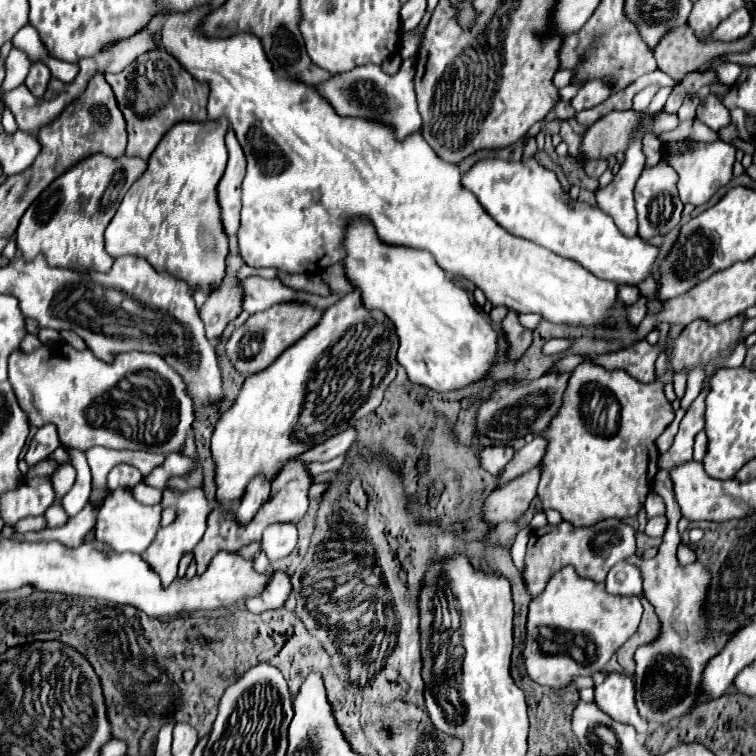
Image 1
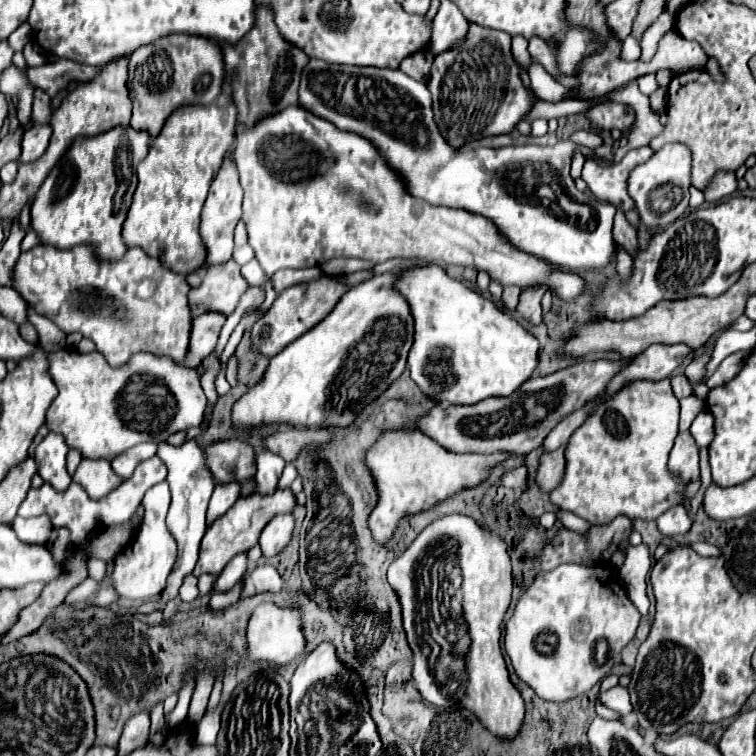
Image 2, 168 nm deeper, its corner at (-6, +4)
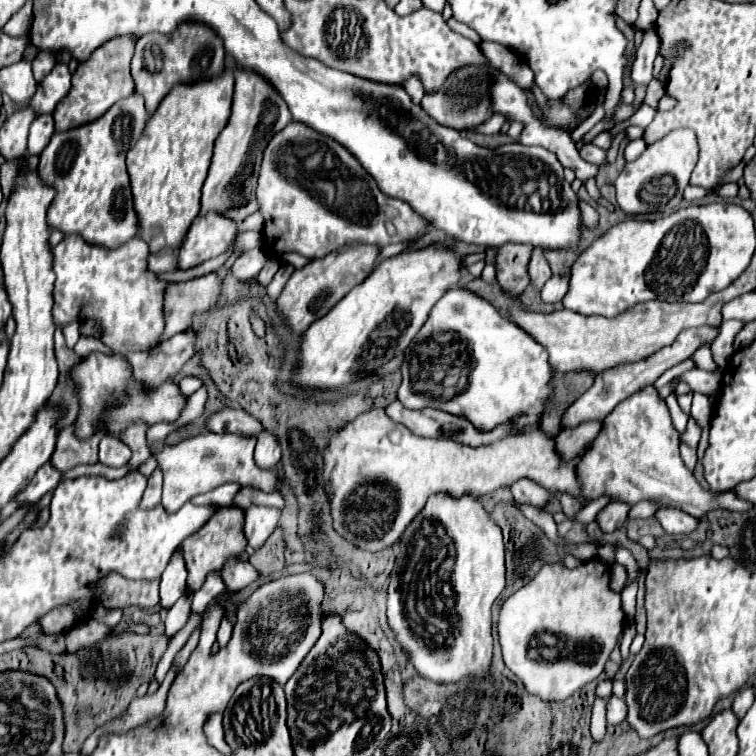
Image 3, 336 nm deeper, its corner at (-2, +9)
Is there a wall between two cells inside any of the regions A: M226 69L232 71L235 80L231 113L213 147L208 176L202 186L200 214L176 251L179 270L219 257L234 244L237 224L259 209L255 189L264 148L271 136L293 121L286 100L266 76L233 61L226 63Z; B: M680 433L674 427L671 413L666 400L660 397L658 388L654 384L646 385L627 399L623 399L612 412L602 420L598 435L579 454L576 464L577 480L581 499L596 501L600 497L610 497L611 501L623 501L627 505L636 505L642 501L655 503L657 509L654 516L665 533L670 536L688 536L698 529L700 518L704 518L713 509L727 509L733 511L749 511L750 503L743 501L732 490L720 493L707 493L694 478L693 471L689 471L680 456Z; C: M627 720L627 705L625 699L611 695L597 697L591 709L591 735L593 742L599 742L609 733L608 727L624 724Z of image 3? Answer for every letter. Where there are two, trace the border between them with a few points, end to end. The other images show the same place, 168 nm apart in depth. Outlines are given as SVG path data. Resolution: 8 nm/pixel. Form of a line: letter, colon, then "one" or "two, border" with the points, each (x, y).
A: two, border (200, 214), (210, 210), (220, 211), (225, 213), (236, 224)
B: two, border (659, 508), (662, 506), (678, 508), (698, 519)
C: two, border (610, 697), (606, 706), (606, 724), (608, 726)

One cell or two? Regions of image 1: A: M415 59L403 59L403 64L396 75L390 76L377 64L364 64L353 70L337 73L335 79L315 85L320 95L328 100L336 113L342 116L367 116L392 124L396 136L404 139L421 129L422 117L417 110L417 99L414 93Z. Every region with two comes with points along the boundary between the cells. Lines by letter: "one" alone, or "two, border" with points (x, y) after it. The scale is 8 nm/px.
A: one

